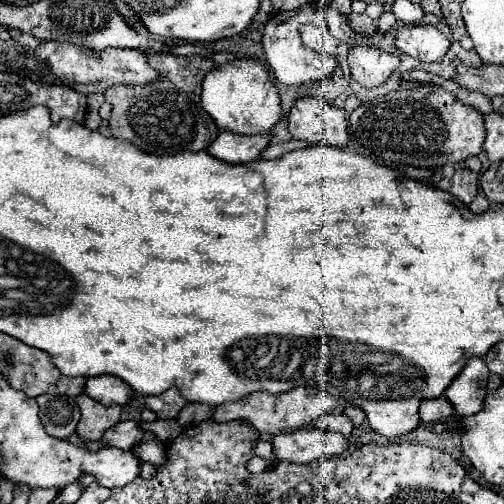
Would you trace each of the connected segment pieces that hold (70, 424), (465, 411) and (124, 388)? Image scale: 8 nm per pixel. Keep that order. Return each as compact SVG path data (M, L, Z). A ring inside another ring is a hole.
M42 394L36 400L40 406L40 420L50 436L70 438L76 432L80 410L74 398Z
M472 358L468 366L454 378L450 388L444 392L444 398L452 404L454 414L458 418L472 416L480 412L484 406L486 384L488 384L488 368L482 358Z
M116 376L88 378L84 394L98 400L100 404L122 404L122 406L128 404L128 400L132 398L130 386L120 382Z

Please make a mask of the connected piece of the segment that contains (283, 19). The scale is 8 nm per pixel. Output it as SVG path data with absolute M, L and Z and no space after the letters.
M308 4L298 10L276 12L266 22L264 36L262 36L262 50L264 50L264 60L278 82L282 82L282 84L308 84L308 82L330 78L334 74L336 58L330 54L322 54L322 52L306 48L302 44L302 38L298 32L298 26L304 20L320 20L320 18L322 18L322 12L318 8L314 8L312 4Z

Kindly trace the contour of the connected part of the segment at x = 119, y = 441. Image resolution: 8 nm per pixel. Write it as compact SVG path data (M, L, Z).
M126 420L126 422L118 422L116 426L108 428L108 432L104 432L100 444L104 446L116 446L120 450L132 450L134 444L138 444L142 440L144 432L138 428L138 424L134 420Z

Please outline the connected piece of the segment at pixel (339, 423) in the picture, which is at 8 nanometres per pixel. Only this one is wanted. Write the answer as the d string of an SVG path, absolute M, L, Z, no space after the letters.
M342 414L340 416L322 416L320 420L316 420L316 426L330 430L330 432L340 432L344 438L348 438L352 432L352 422Z

